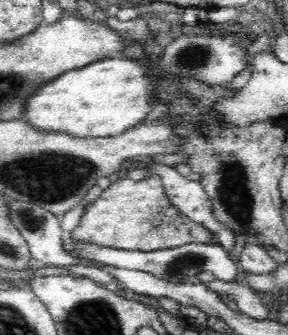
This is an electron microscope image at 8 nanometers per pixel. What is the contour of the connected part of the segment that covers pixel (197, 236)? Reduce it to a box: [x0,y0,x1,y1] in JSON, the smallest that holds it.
[68,175,212,251]

